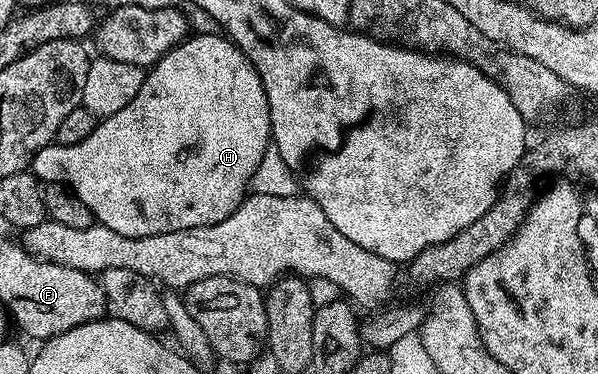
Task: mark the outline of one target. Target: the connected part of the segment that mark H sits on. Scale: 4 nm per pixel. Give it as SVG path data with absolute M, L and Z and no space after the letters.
M195 34L183 39L179 45L173 47L168 54L161 56L154 66L144 73L141 92L137 92L137 96L133 96L133 100L129 100L129 104L125 104L121 112L102 119L96 125L95 130L89 132L85 140L81 140L81 144L65 144L64 146L52 144L41 148L33 156L29 170L44 184L58 184L73 191L85 203L85 208L89 208L92 219L98 225L109 228L113 232L121 232L121 236L140 238L141 236L157 236L165 232L177 232L185 228L201 228L209 224L217 224L233 216L233 212L237 212L237 208L247 197L251 178L257 172L265 150L271 143L269 100L265 96L265 88L251 61L237 49L230 38L223 34Z

